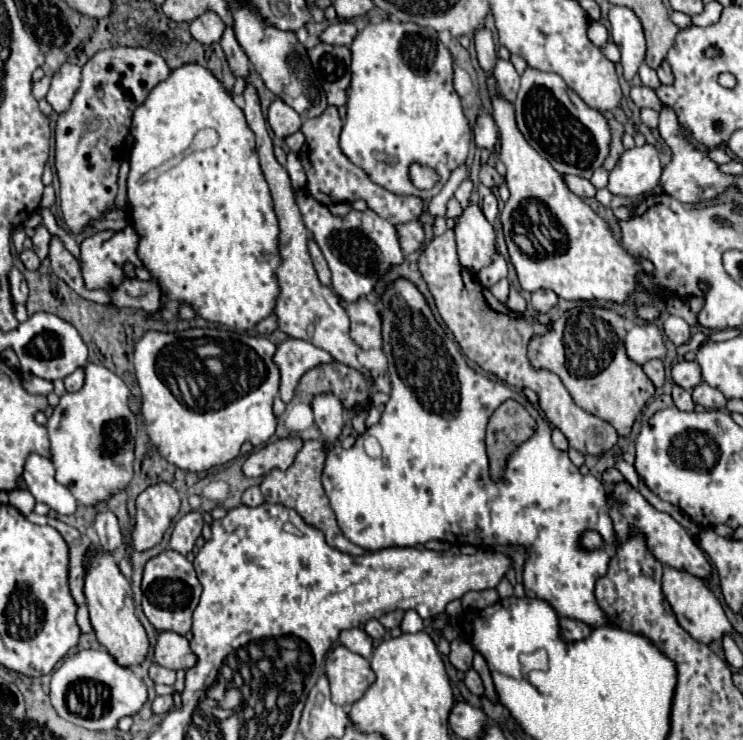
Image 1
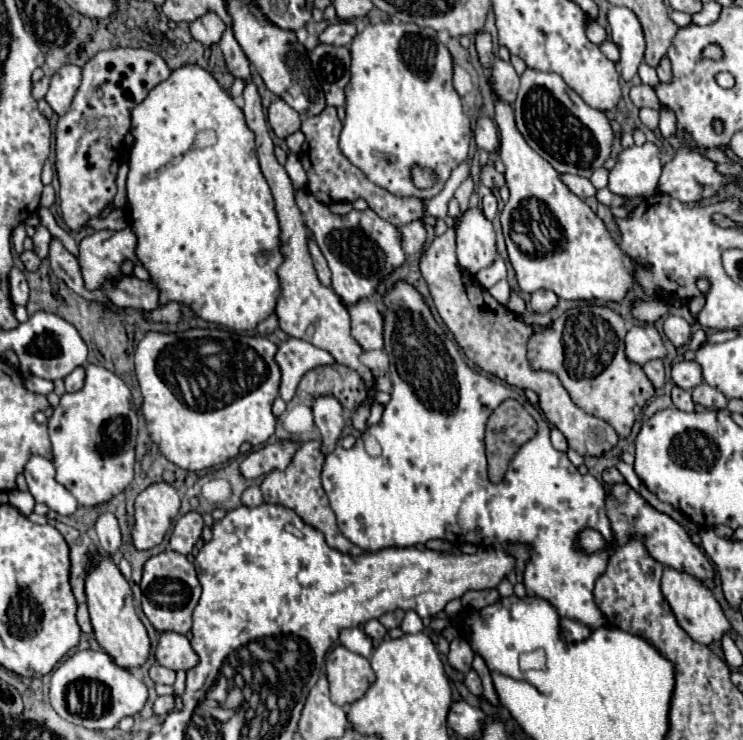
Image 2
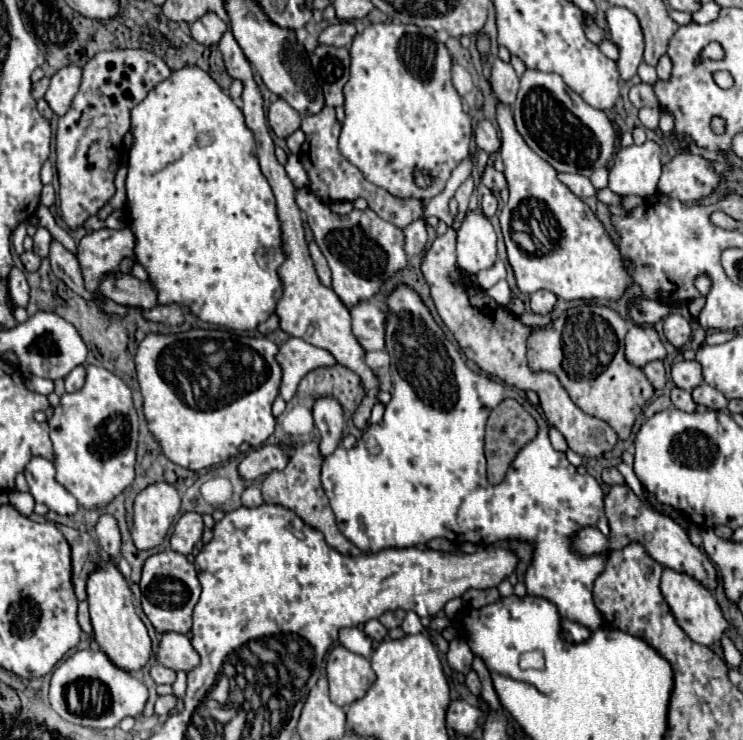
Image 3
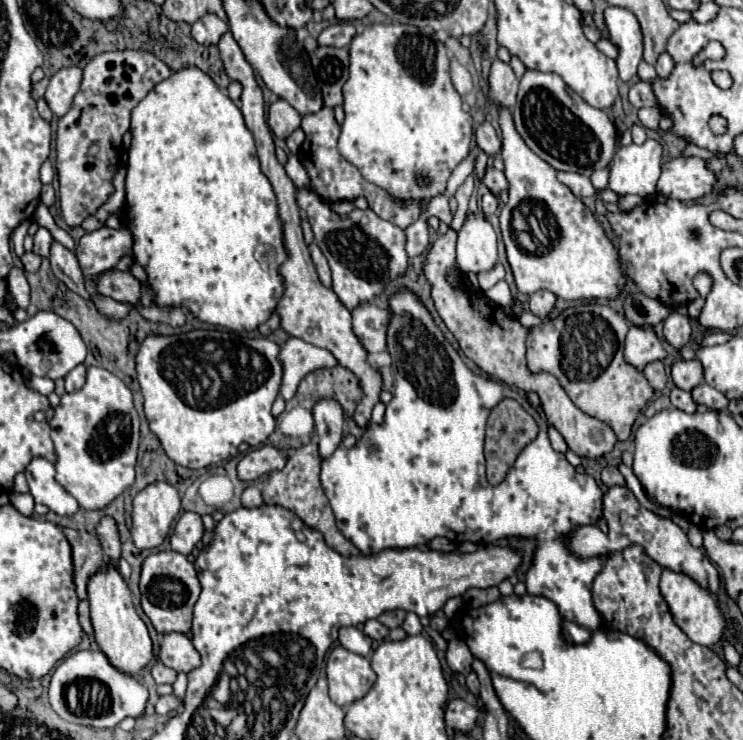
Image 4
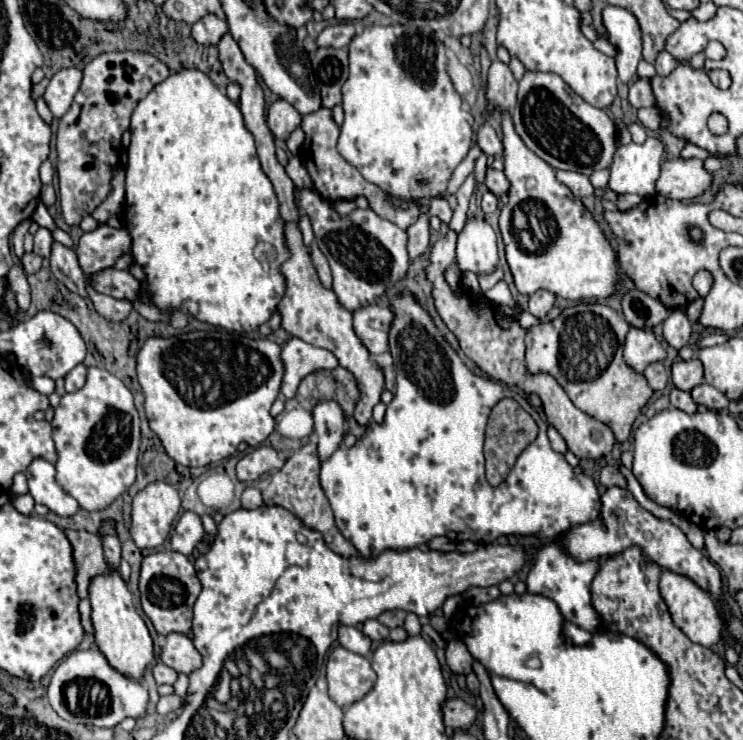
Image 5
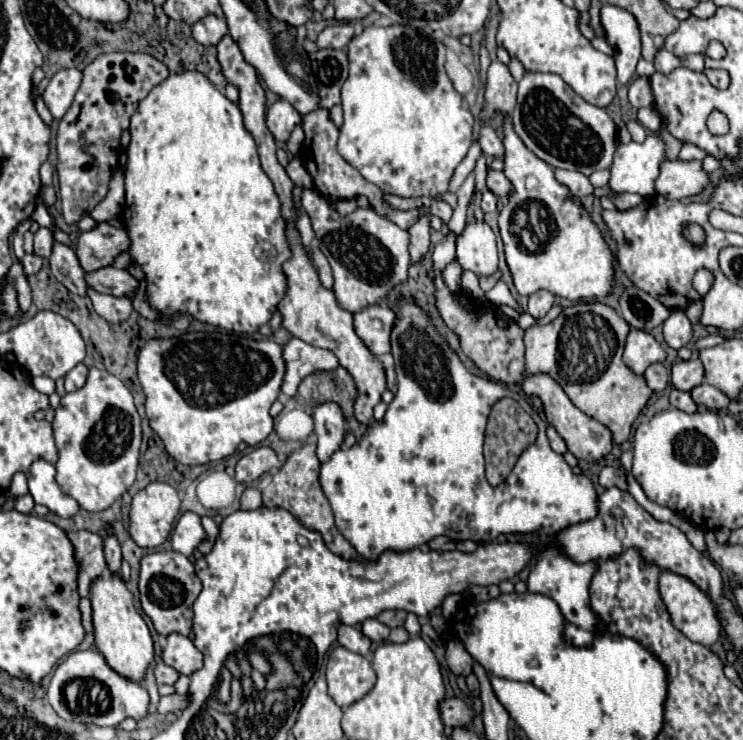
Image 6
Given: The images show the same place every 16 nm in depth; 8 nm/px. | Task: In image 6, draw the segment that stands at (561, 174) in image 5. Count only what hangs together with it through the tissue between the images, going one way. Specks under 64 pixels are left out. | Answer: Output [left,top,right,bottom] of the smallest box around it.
[556,168,594,196]

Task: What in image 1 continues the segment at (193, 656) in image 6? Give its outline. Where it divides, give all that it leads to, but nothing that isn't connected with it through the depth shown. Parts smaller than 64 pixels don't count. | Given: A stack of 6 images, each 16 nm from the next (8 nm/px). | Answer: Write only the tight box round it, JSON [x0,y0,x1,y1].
[154,632,196,670]

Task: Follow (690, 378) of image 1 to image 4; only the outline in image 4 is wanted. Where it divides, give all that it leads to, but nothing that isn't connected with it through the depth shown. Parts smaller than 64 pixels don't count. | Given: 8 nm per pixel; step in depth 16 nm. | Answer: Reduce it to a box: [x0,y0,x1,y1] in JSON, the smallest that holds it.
[672,358,704,390]

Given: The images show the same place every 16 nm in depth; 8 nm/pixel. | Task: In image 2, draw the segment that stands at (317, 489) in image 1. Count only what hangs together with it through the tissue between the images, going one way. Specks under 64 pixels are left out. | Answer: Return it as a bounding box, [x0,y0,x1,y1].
[262,440,362,556]

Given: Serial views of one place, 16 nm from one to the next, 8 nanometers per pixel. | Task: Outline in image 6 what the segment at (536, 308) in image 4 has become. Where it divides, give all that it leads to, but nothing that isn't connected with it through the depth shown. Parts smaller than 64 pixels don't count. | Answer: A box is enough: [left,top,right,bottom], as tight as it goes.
[528,290,554,320]

